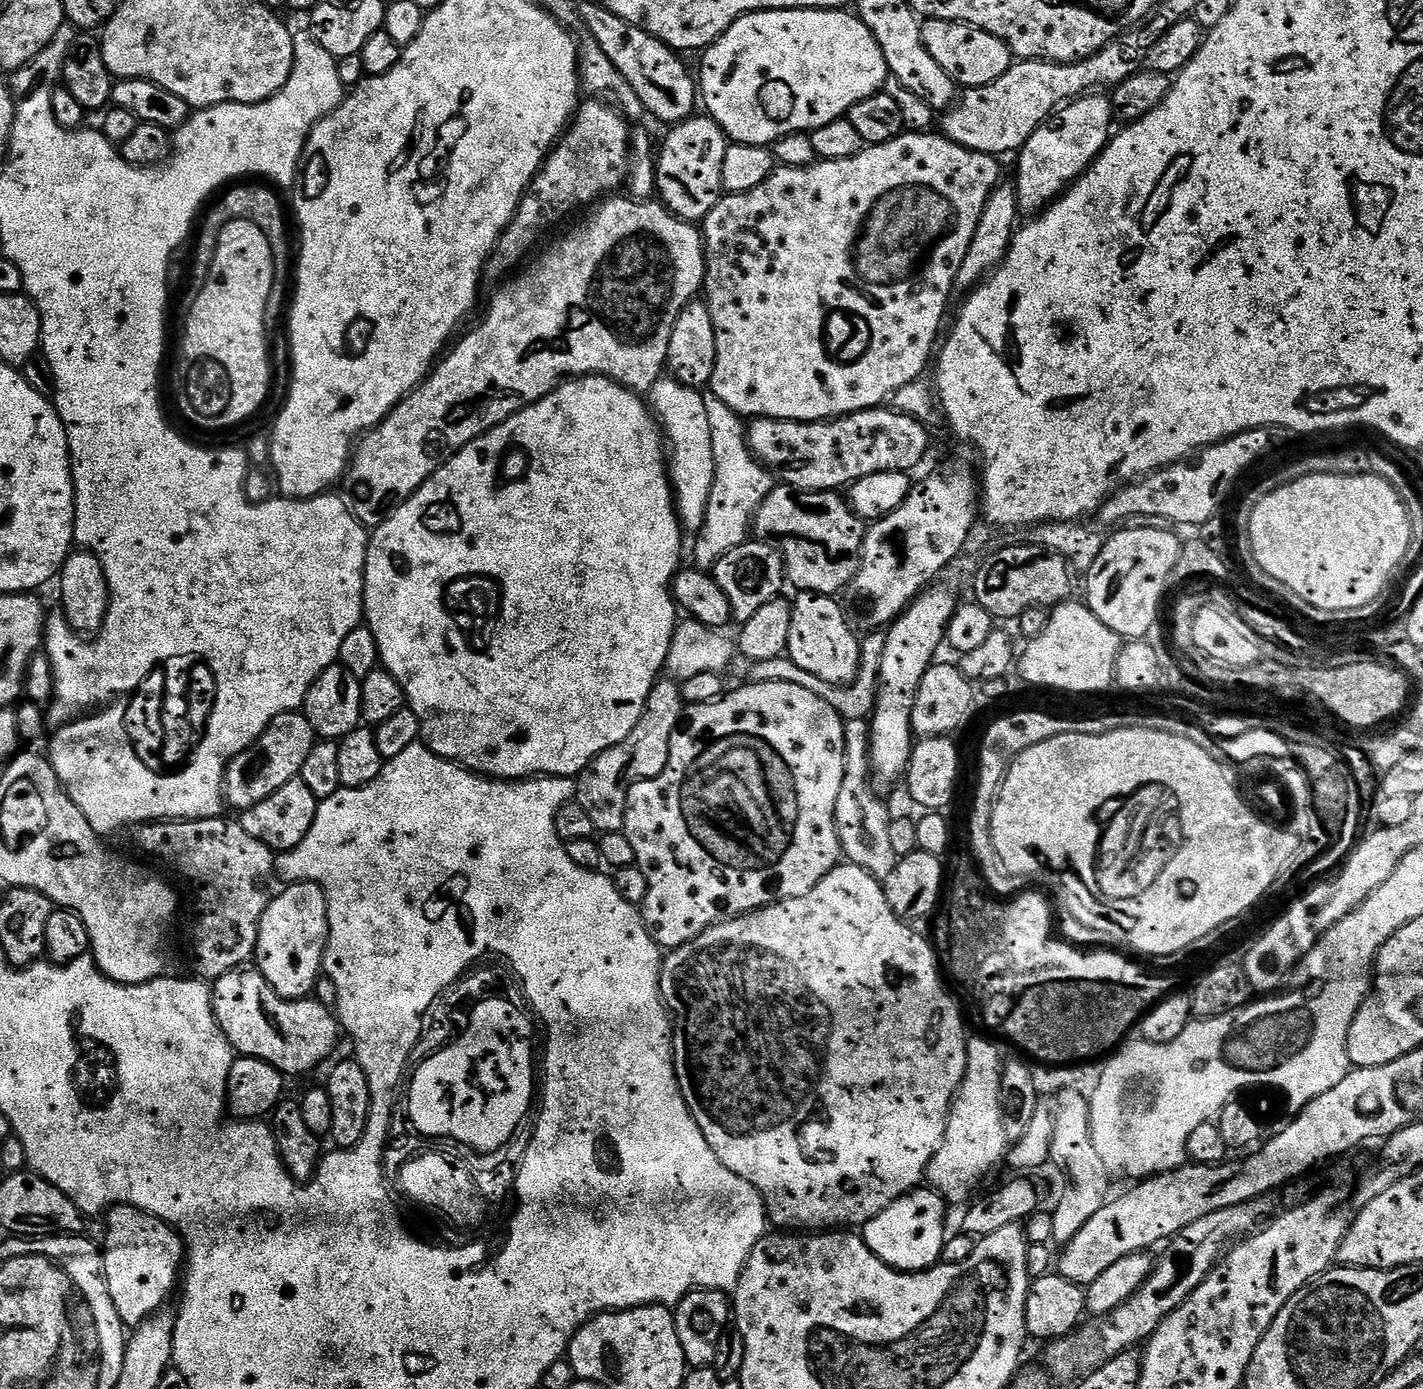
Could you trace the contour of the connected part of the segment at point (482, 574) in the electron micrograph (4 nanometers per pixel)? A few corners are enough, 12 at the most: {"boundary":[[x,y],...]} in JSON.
{"boundary":[[569,379],[371,533],[429,750],[579,777],[678,623],[651,407]]}

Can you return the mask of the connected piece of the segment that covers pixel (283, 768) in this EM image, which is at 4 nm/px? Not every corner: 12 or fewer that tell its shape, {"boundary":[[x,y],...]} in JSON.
{"boundary":[[303,711],[278,714],[228,764],[224,800],[266,802],[316,743]]}

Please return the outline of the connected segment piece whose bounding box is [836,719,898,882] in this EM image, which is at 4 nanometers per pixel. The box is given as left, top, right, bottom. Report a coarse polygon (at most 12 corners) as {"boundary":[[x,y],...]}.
{"boundary":[[870,724],[844,726],[836,803],[843,859],[883,882],[897,857],[893,817],[868,761]]}

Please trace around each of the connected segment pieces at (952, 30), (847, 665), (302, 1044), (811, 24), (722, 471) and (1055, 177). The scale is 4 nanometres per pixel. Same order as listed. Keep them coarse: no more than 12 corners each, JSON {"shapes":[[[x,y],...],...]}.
{"shapes":[[[924,20],[930,58],[957,86],[986,86],[1014,62],[1002,38]],[[792,600],[786,656],[822,682],[859,674],[843,603]],[[251,967],[211,985],[241,1057],[314,1071],[342,1036],[329,1005],[284,1000]],[[745,12],[703,49],[729,141],[847,117],[890,75],[859,15]],[[704,392],[714,486],[694,564],[748,543],[774,477],[745,421]],[[1085,94],[1025,142],[1021,213],[1055,204],[1113,135],[1112,101]]]}

